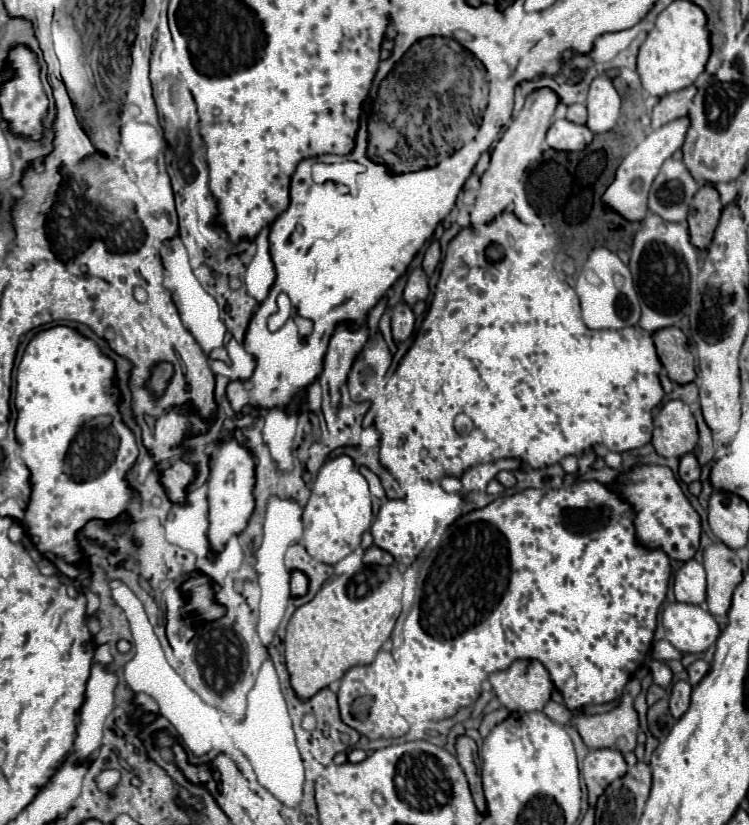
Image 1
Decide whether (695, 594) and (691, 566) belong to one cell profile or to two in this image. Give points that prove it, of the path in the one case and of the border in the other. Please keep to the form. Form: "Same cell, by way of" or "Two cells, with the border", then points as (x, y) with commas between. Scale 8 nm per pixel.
Same cell, by way of (699, 579)

